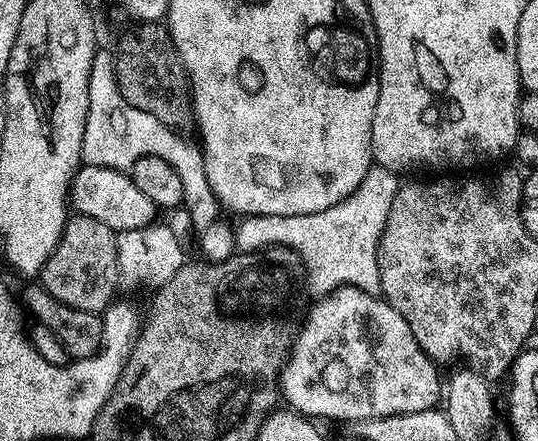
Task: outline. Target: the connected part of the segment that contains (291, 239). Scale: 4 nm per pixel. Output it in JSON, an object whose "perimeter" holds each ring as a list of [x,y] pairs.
{"perimeter":[[[373,165],[354,194],[319,213],[294,214],[293,217],[281,217],[279,214],[244,216],[239,221],[236,233],[235,230],[233,233],[234,242],[236,239],[238,245],[236,248],[242,254],[272,246],[287,247],[297,252],[304,263],[304,290],[308,296],[315,295],[311,297],[320,299],[341,286],[359,288],[370,295],[376,295],[380,292],[380,271],[376,253],[389,209],[392,207],[393,197],[401,186],[400,180],[397,179],[398,176],[394,172]]]}

